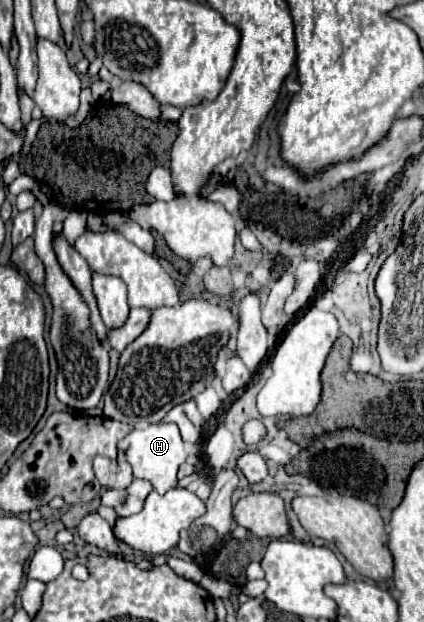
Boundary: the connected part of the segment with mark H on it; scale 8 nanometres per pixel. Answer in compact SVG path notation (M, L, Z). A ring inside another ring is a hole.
M150 424L142 430L132 430L118 444L118 460L130 462L134 468L134 478L152 482L158 494L166 494L170 488L178 486L178 468L186 462L186 450L178 426L174 424Z

